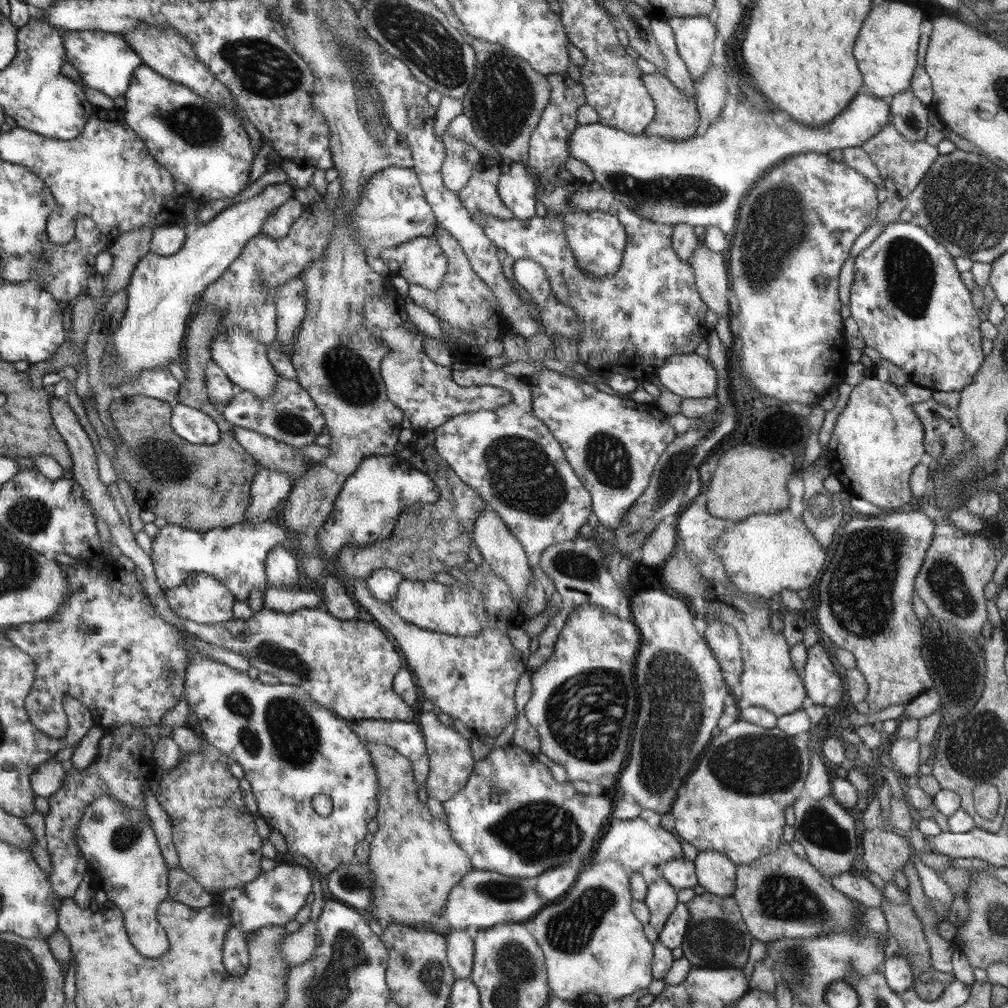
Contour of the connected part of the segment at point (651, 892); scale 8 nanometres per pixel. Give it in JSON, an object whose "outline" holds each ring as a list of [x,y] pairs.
{"outline":[[[660,874],[658,880],[647,885],[643,901],[651,912],[649,923],[659,934],[678,904],[677,890]]]}

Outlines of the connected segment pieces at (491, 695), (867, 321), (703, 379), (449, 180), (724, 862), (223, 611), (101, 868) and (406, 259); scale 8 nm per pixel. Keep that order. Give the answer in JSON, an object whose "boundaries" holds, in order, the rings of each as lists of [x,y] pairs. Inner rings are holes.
{"boundaries":[[[[354,578],[354,580],[350,580],[350,584],[354,587],[352,596],[354,596],[356,604],[360,604],[361,608],[366,610],[378,624],[383,625],[384,629],[387,629],[396,639],[400,645],[400,652],[403,652],[407,658],[408,668],[415,676],[417,688],[420,688],[424,697],[432,702],[436,711],[443,718],[448,721],[458,718],[472,734],[494,738],[504,730],[510,721],[516,719],[518,713],[515,704],[516,684],[526,670],[525,656],[527,653],[514,648],[506,634],[502,634],[500,630],[492,630],[492,628],[484,628],[478,636],[466,637],[422,630],[414,624],[408,624],[404,618],[400,618],[390,603],[372,598],[364,579]]],[[[892,222],[884,226],[884,230],[864,249],[859,257],[856,257],[854,264],[854,280],[850,289],[850,312],[851,317],[857,322],[859,336],[863,338],[865,346],[870,346],[882,355],[883,362],[892,362],[906,372],[908,378],[913,383],[920,386],[931,388],[933,391],[942,390],[942,392],[959,392],[966,386],[971,385],[974,375],[980,370],[984,362],[984,352],[982,348],[982,335],[980,332],[980,323],[983,316],[978,315],[977,310],[972,305],[972,293],[960,279],[960,273],[954,264],[954,257],[940,244],[936,237],[932,236],[925,228],[915,222]]],[[[696,353],[668,356],[657,368],[656,382],[684,398],[716,395],[718,376],[710,360]]],[[[446,130],[443,134],[445,159],[441,166],[444,186],[454,194],[468,184],[472,171],[482,156],[472,145],[452,137]]],[[[707,850],[693,861],[697,881],[706,893],[729,898],[736,890],[736,867],[727,856]]],[[[192,572],[180,587],[164,589],[164,596],[180,618],[208,625],[227,623],[236,602],[223,582],[198,572]]],[[[105,794],[86,808],[78,826],[77,840],[82,854],[89,860],[91,871],[103,882],[101,892],[107,894],[109,903],[122,909],[132,944],[144,957],[161,957],[168,950],[170,941],[159,923],[158,908],[170,894],[170,876],[145,812],[123,806],[119,800]]],[[[434,236],[412,240],[392,248],[383,248],[378,257],[389,266],[391,274],[403,276],[410,285],[419,284],[428,290],[439,288],[448,270],[447,256]]]]}

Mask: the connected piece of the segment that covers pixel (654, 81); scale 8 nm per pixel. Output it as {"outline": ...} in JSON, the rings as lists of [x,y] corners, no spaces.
{"outline":[[[659,73],[642,74],[643,84],[651,95],[656,108],[656,115],[644,129],[643,136],[666,138],[672,141],[686,141],[698,133],[700,113],[696,107],[696,96],[686,96],[682,91],[672,85],[672,82]]]}

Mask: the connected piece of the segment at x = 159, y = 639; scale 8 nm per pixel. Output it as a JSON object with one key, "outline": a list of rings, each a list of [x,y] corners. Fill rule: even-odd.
{"outline":[[[94,558],[76,562],[74,566],[66,565],[65,568],[66,573],[68,573],[68,598],[61,604],[59,611],[55,612],[56,616],[52,616],[52,618],[48,618],[48,620],[42,620],[36,623],[30,622],[30,624],[20,624],[20,626],[16,626],[16,628],[14,627],[10,628],[10,630],[6,630],[5,634],[8,640],[11,640],[12,643],[19,646],[24,652],[27,652],[36,663],[35,687],[32,688],[31,696],[27,697],[26,709],[28,718],[32,721],[32,724],[36,725],[36,728],[40,729],[40,732],[44,732],[44,734],[47,734],[52,738],[60,738],[67,733],[67,713],[63,708],[63,699],[66,696],[76,697],[89,709],[96,710],[95,718],[98,720],[98,724],[103,728],[114,727],[116,725],[121,725],[122,723],[135,724],[140,727],[161,724],[164,714],[166,714],[169,709],[172,710],[174,706],[178,705],[180,702],[180,696],[182,696],[183,693],[183,683],[186,682],[187,664],[189,663],[189,656],[192,653],[208,655],[211,659],[220,661],[240,672],[248,674],[248,669],[251,667],[251,664],[249,663],[249,660],[244,658],[241,654],[236,654],[227,648],[204,642],[203,640],[194,637],[192,634],[188,634],[188,632],[180,632],[174,625],[170,625],[168,622],[164,621],[164,618],[160,617],[160,614],[155,611],[155,608],[152,608],[151,598],[144,593],[143,586],[140,585],[138,577],[136,577],[133,572],[124,570],[124,582],[118,582],[114,570],[110,572],[110,570],[108,570],[108,564],[106,564],[104,560],[95,560]],[[165,668],[171,668],[171,670],[173,670],[173,677],[171,679],[165,677]]]}

